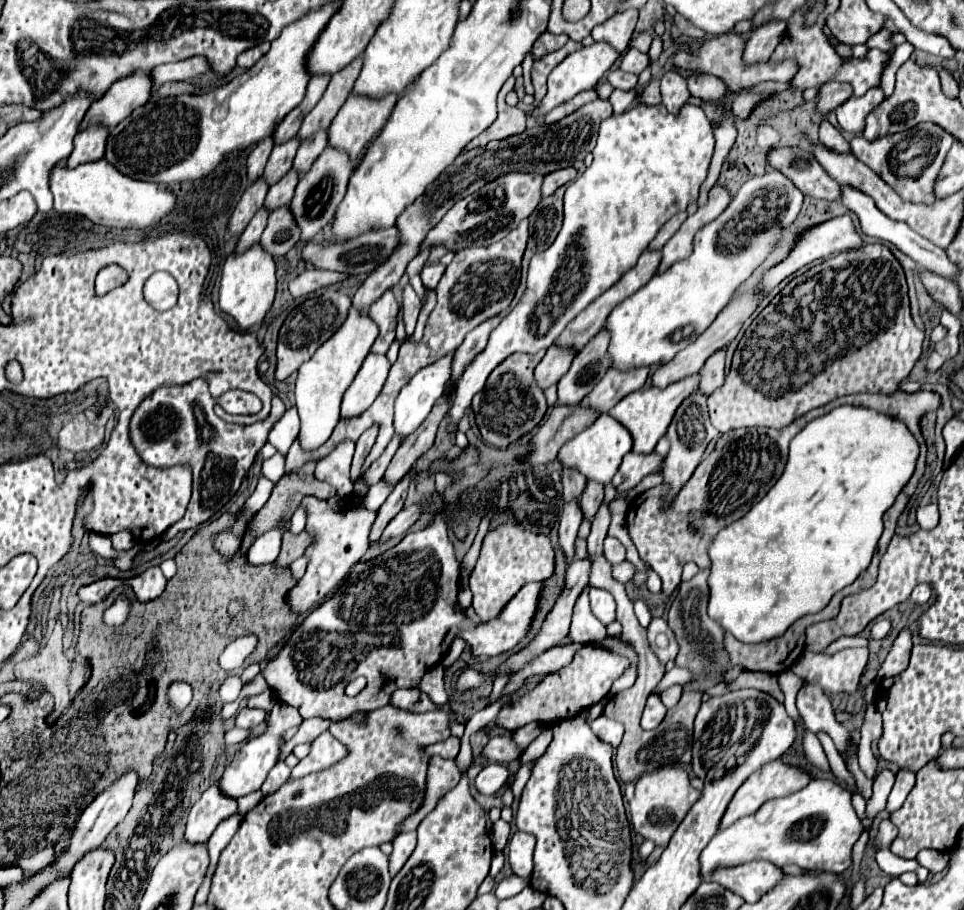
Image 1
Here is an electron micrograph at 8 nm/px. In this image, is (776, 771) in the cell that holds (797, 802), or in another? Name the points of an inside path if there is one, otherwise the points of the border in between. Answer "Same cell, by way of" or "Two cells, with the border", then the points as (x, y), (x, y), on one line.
Two cells, with the border (720, 830), (731, 827), (742, 817), (754, 814), (770, 799), (787, 797), (792, 793), (796, 793), (796, 791), (806, 787), (813, 778)

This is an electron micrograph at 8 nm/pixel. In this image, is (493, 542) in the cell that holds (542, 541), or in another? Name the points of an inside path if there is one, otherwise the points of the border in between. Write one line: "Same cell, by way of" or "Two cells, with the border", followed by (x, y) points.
Same cell, by way of (530, 546)

